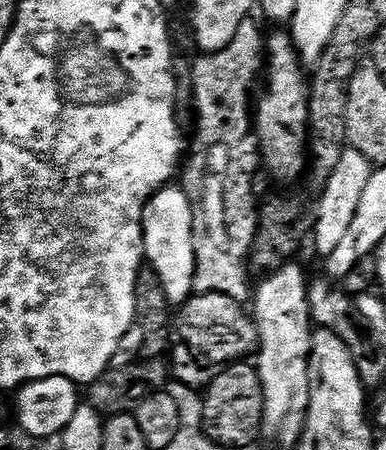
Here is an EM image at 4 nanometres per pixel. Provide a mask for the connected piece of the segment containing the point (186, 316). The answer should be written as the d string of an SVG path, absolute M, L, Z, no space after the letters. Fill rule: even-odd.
M200 294L182 303L177 314L177 334L199 358L215 368L223 368L246 359L246 354L254 355L259 348L259 329L255 326L254 317L243 311L244 307L224 294Z

